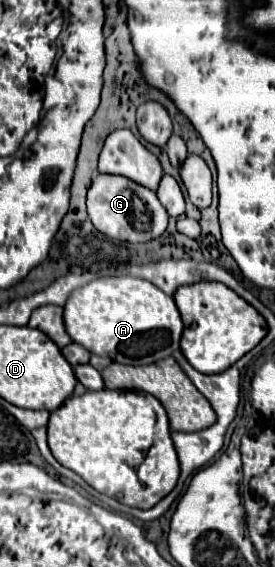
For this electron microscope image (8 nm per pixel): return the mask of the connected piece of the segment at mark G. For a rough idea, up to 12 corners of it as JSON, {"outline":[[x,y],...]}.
{"outline":[[96,175],[86,207],[100,233],[144,243],[168,227],[156,193]]}

